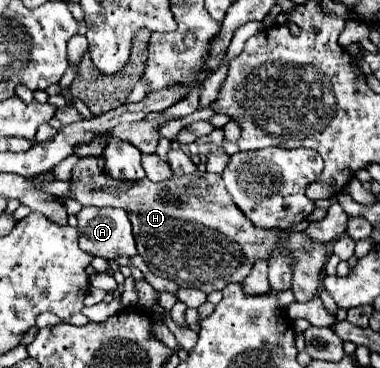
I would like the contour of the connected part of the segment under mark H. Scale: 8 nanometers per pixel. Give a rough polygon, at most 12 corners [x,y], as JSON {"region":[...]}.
{"region":[[82,161],[70,197],[122,207],[154,275],[206,293],[286,251],[310,301],[326,245],[258,229],[220,175],[112,183]]}

